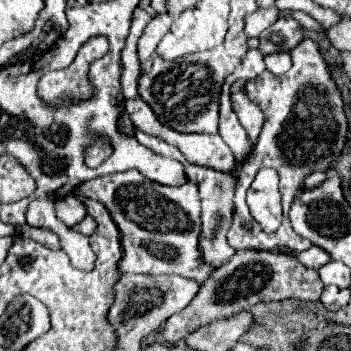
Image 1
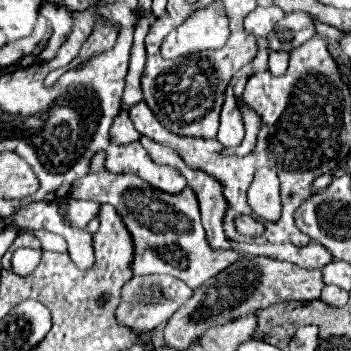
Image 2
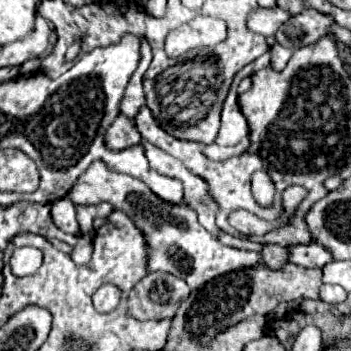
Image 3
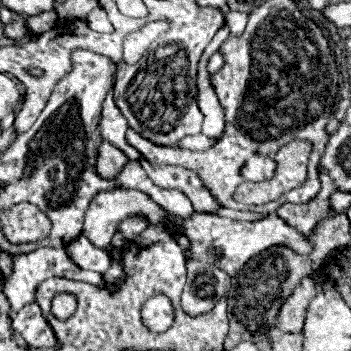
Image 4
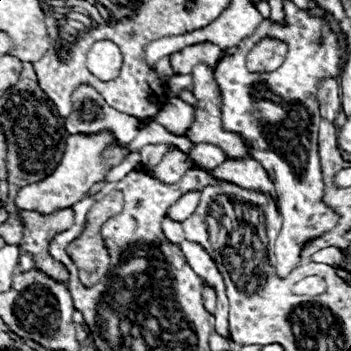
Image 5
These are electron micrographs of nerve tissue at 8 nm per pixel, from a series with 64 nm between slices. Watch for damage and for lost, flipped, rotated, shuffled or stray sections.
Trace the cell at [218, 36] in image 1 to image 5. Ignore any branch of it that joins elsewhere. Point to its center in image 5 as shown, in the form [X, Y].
[277, 113]

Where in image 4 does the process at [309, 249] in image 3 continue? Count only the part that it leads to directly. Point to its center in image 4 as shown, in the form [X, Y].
[340, 201]

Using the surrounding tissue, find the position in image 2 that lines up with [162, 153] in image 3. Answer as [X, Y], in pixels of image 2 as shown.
[162, 153]

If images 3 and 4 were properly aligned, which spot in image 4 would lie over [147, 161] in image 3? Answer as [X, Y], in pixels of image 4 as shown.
[144, 172]

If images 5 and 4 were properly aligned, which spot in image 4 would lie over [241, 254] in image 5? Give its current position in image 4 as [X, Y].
[170, 73]

